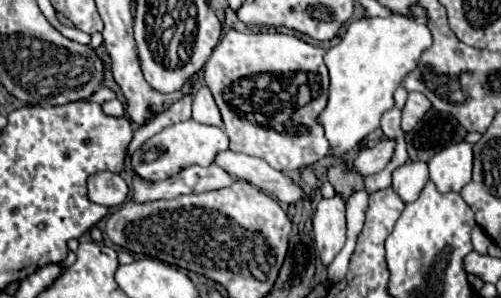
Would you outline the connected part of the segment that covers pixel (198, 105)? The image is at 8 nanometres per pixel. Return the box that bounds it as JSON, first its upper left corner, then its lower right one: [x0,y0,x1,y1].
[192,86,222,126]

